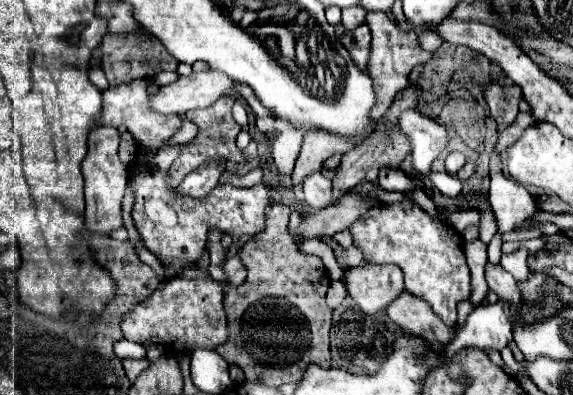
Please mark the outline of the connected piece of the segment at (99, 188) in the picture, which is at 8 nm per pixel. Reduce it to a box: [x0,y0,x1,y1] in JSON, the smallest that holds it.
[82,126,128,234]

